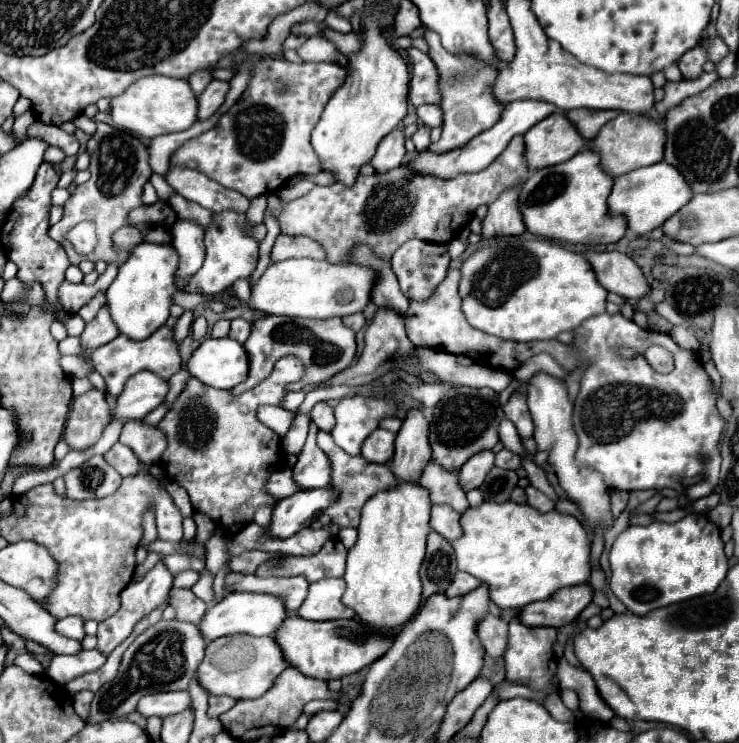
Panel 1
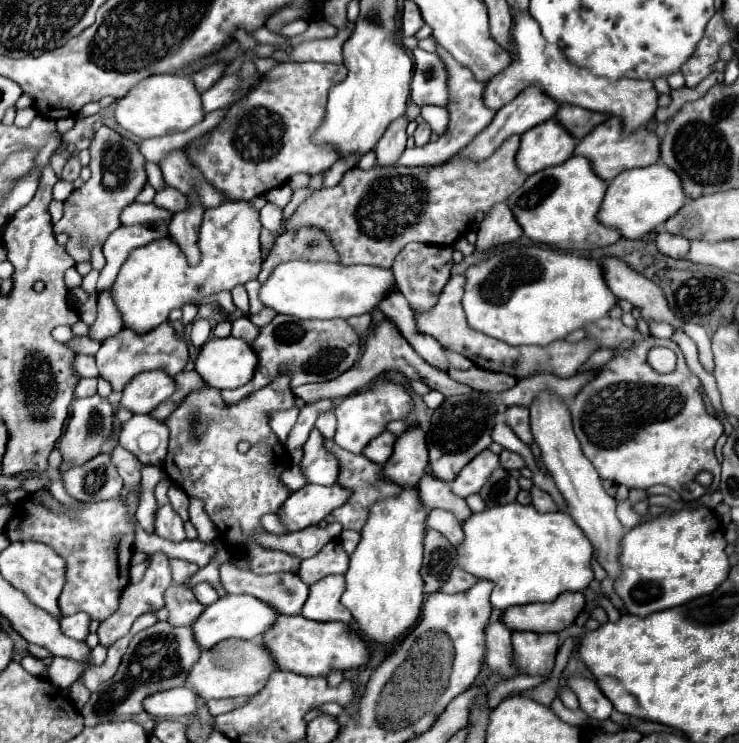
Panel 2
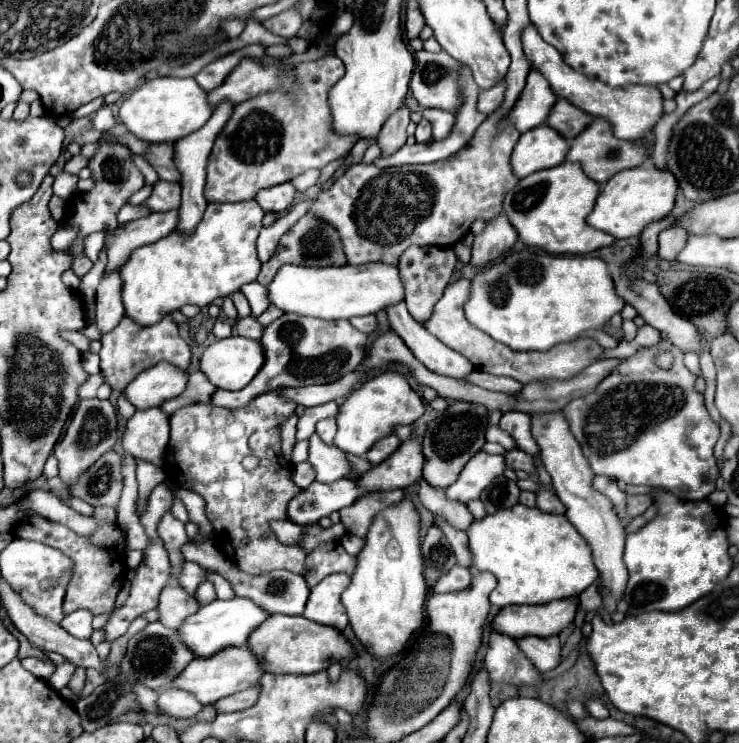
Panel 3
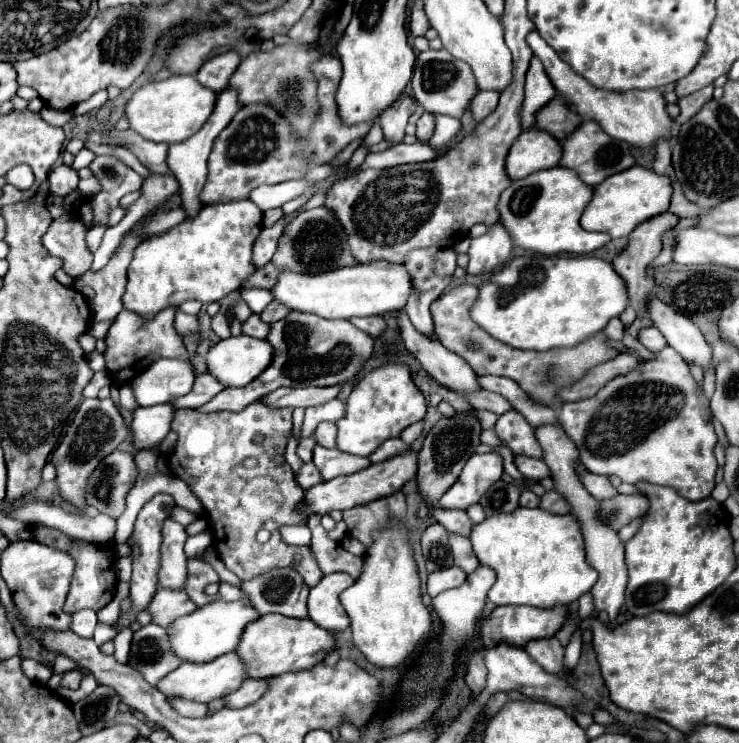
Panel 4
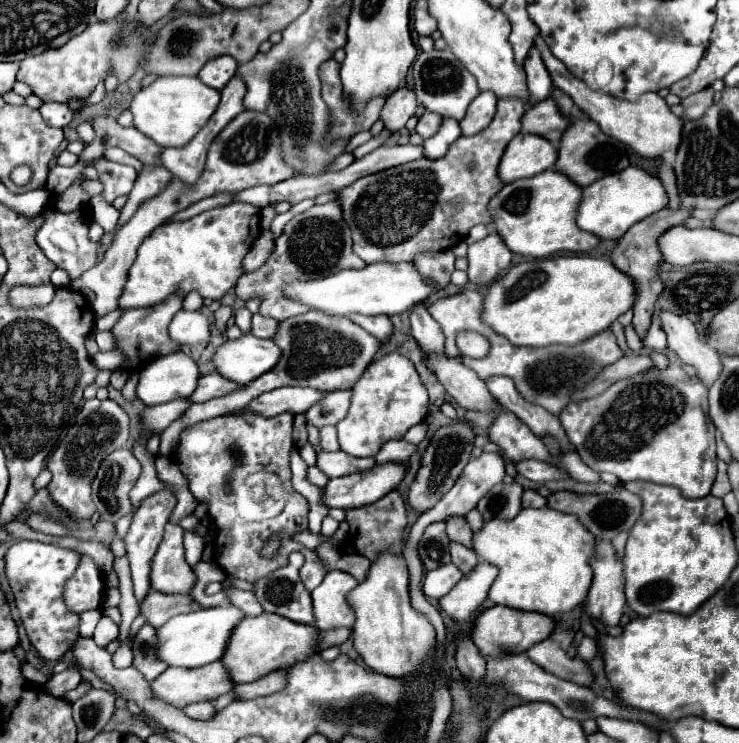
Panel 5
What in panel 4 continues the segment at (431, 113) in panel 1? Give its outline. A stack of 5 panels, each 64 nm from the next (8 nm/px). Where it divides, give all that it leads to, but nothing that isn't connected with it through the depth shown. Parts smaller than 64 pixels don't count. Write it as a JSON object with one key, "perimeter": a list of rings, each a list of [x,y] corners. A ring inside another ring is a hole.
{"perimeter":[[[436,114],[436,130],[434,136],[430,138],[430,144],[434,148],[442,148],[448,140],[452,140],[452,136],[456,136],[456,132],[460,132],[460,120],[452,116]]]}

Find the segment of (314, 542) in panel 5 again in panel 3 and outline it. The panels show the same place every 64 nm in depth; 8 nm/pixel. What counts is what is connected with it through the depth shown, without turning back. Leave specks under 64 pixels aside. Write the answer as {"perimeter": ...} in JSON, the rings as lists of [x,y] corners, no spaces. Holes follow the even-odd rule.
{"perimeter":[[[270,520],[270,530],[276,534],[276,538],[282,544],[288,544],[288,546],[294,546],[304,534],[304,526],[290,524],[290,520]]]}

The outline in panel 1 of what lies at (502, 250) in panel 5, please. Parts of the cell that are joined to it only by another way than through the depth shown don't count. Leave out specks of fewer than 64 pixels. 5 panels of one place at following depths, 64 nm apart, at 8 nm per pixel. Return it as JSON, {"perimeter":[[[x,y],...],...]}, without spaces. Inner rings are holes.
{"perimeter":[[[516,184],[516,188],[506,188],[488,208],[488,214],[484,218],[484,238],[492,236],[518,236],[526,230],[522,212],[518,208],[518,196],[520,196],[522,184]]]}

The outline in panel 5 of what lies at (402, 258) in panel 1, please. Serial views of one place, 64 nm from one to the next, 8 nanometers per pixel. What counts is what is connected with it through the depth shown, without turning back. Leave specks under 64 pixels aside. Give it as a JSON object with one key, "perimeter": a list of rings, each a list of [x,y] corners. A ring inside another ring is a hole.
{"perimeter":[[[442,250],[442,252],[424,252],[416,254],[412,264],[420,272],[424,280],[434,282],[436,288],[446,288],[450,284],[450,276],[454,272],[454,252]],[[416,304],[410,310],[410,324],[412,336],[424,352],[444,352],[444,334],[440,332],[436,320],[432,320],[432,316],[428,314],[424,304]]]}

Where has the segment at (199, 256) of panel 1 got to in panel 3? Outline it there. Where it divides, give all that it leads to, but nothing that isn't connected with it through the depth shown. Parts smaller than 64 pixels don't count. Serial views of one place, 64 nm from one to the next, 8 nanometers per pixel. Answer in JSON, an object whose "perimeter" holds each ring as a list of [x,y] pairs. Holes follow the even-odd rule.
{"perimeter":[[[218,104],[218,108],[212,112],[212,118],[200,128],[196,130],[194,134],[190,136],[184,136],[180,142],[174,144],[176,148],[176,166],[180,168],[182,172],[182,206],[178,210],[178,224],[176,224],[176,232],[184,232],[184,234],[190,234],[198,222],[202,220],[202,214],[208,206],[206,198],[204,198],[204,184],[206,184],[206,160],[210,156],[210,150],[212,150],[212,144],[214,144],[214,138],[220,134],[220,130],[224,128],[228,116],[232,114],[232,104]]]}

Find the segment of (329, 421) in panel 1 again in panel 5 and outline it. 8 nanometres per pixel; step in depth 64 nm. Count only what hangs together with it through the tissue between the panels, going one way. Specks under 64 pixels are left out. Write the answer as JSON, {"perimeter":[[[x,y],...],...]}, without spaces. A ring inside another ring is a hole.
{"perimeter":[[[322,426],[320,428],[320,448],[322,450],[328,450],[328,452],[340,450],[338,438],[336,438],[336,428],[334,426]]]}

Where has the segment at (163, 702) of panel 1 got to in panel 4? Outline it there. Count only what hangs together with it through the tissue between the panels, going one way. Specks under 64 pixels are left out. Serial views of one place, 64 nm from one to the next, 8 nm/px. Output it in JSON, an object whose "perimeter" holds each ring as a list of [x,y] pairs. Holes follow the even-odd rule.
{"perimeter":[[[178,696],[168,698],[168,704],[180,716],[186,716],[186,718],[204,718],[206,710],[208,710],[206,704],[200,704],[200,702],[194,702],[194,700],[186,700],[186,698],[178,698]]]}

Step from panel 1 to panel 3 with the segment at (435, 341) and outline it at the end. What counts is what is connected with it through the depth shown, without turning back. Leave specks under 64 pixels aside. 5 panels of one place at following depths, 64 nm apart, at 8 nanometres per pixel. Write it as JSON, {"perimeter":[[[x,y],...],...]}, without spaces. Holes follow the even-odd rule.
{"perimeter":[[[458,278],[456,282],[448,284],[444,290],[444,296],[434,306],[432,316],[424,322],[424,328],[430,334],[434,334],[440,342],[444,342],[448,348],[466,356],[474,364],[474,368],[480,368],[482,372],[486,370],[488,374],[510,376],[510,378],[518,380],[520,384],[528,384],[532,380],[548,380],[548,378],[568,380],[568,378],[576,376],[578,372],[582,372],[588,364],[596,362],[598,356],[604,352],[604,348],[592,338],[564,342],[564,344],[552,346],[550,350],[544,350],[544,352],[536,352],[536,350],[516,352],[516,350],[492,340],[486,332],[480,332],[478,328],[472,328],[472,324],[468,324],[468,320],[464,316],[464,300],[468,298],[468,288],[470,288],[470,280],[466,280],[466,278]]]}

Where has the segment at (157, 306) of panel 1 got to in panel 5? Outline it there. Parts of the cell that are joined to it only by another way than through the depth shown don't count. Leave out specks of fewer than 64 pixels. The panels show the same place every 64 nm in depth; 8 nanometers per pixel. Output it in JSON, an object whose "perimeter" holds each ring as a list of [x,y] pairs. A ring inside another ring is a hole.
{"perimeter":[[[232,202],[206,210],[190,220],[158,226],[138,248],[119,308],[150,308],[168,296],[198,292],[204,300],[220,300],[246,272],[242,266],[252,242],[260,234],[260,208]]]}

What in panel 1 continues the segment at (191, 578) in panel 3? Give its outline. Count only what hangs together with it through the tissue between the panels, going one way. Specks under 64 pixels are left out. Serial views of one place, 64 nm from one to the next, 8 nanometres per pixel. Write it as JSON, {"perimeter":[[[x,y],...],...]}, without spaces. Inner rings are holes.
{"perimeter":[[[178,552],[178,554],[170,554],[170,556],[166,556],[164,558],[164,564],[168,566],[168,570],[172,572],[172,574],[176,574],[176,572],[182,572],[182,570],[204,570],[204,558],[192,558],[190,554],[186,556],[186,554],[182,554],[182,552]]]}

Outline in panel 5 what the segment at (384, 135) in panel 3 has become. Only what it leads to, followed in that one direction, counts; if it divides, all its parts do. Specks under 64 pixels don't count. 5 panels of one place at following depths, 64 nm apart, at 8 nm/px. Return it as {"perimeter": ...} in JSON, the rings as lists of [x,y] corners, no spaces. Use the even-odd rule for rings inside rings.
{"perimeter":[[[406,86],[398,88],[384,104],[382,112],[380,112],[380,120],[384,122],[384,128],[390,132],[390,134],[396,134],[400,132],[408,118],[414,116],[416,112],[416,106],[418,106],[418,100],[416,100],[416,94],[412,90],[408,90]]]}

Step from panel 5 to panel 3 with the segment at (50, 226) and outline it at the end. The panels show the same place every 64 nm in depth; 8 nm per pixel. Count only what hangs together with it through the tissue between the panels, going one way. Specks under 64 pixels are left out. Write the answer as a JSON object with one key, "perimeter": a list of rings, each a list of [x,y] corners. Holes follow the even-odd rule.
{"perimeter":[[[60,226],[60,228],[56,230],[56,234],[52,236],[52,248],[62,250],[62,252],[68,252],[70,244],[74,242],[74,238],[76,238],[76,230],[74,230],[74,228]],[[82,256],[82,258],[74,258],[74,262],[72,262],[72,270],[74,270],[74,274],[78,276],[78,278],[82,278],[84,274],[88,274],[88,270],[92,268],[92,262],[90,262],[90,258],[88,256]]]}

